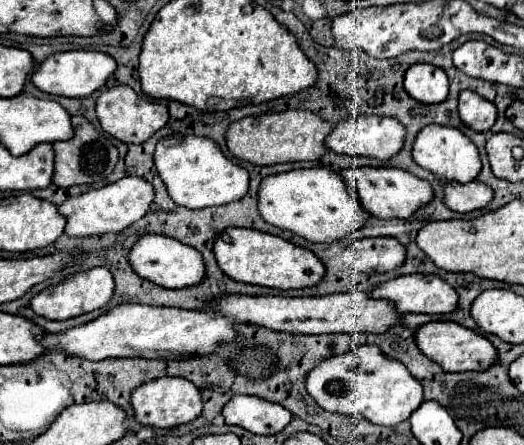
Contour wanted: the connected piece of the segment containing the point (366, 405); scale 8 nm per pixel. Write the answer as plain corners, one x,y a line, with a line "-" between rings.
360,346
354,352
320,362
306,378
308,394
328,412
354,414
380,426
396,426
422,404
422,384
402,362
382,354
378,346

